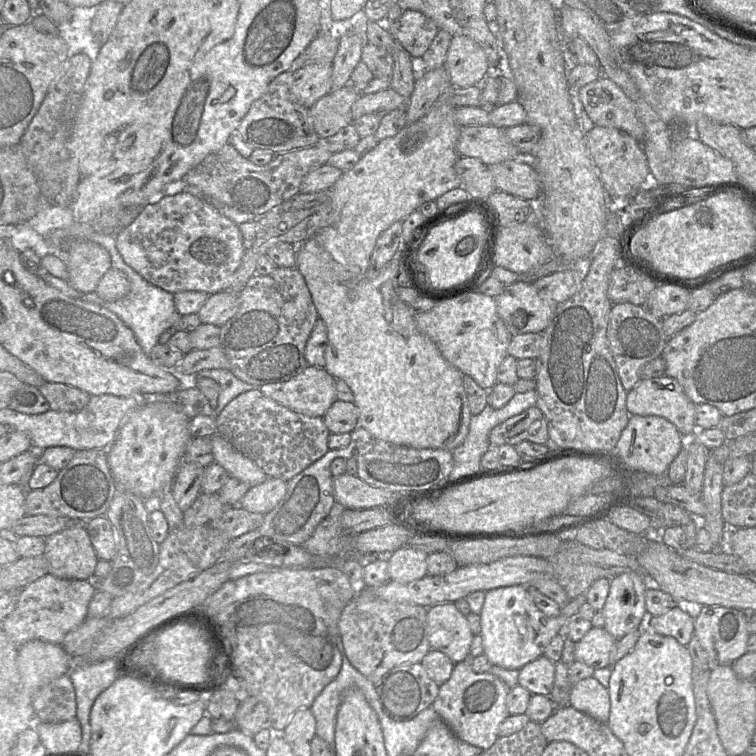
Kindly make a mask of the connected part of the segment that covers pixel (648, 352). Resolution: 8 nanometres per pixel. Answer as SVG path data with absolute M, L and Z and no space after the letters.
M631 303L613 304L607 327L609 349L616 363L621 383L629 392L641 380L640 370L647 362L660 357L668 341L662 325L663 319L646 307Z

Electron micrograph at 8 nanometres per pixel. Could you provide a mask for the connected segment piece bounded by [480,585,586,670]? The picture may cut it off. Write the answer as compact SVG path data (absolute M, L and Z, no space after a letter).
M513 585L487 591L480 613L483 654L494 666L507 670L520 670L524 665L543 656L552 638L559 635L567 620L578 613L586 602L585 594L586 592L569 600L561 607L559 616L547 617L532 601L527 586Z

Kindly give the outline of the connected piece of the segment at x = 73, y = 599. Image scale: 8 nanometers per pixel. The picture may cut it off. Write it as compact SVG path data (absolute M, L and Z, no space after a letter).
M48 573L19 591L16 607L2 621L1 628L18 647L30 640L42 640L61 645L66 634L87 618L88 605L95 592L96 584L91 580L62 579Z

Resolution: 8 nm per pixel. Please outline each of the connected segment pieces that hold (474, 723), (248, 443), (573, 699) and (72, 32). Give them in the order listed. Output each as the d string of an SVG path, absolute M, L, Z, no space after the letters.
M468 658L455 664L450 678L440 686L431 707L459 741L486 752L497 740L500 724L509 716L506 706L509 692L510 688L499 677L491 673L475 673Z
M259 389L235 397L215 421L217 434L254 461L268 477L288 481L329 450L330 431L323 417L309 417L294 412L266 397Z
M593 677L580 680L570 690L570 705L600 723L607 723L610 716L608 689Z
M99 5L71 7L67 20L57 24L59 35L67 44L69 57L85 53L92 62L97 57L101 46L92 35L91 24L98 9Z

